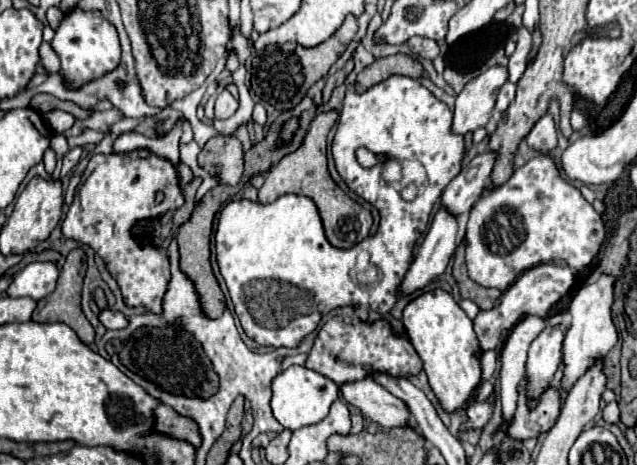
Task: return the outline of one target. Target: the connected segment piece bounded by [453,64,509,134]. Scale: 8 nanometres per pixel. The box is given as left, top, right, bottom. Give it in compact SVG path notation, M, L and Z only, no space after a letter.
M497 64L485 70L481 76L469 80L465 88L457 94L453 132L467 134L469 130L485 126L487 120L491 118L497 92L507 82L507 78L509 78L507 66Z

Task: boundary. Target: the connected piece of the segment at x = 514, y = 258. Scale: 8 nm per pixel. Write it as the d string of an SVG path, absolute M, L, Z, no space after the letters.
M539 154L521 168L515 168L509 182L505 182L499 188L493 188L491 192L485 192L479 198L479 202L471 208L465 232L469 278L485 288L497 288L505 292L517 280L519 274L523 274L533 266L547 264L553 260L563 260L573 270L581 272L593 262L603 240L605 240L605 226L601 216L593 210L593 206L581 196L577 188L573 188L567 180L559 176L551 158Z

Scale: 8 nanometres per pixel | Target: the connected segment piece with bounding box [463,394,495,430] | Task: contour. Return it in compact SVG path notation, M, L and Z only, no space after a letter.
M491 394L487 400L483 402L475 402L469 410L467 410L467 424L463 426L463 430L471 430L471 428L481 428L489 422L491 414L493 414L493 404L495 404L495 394Z

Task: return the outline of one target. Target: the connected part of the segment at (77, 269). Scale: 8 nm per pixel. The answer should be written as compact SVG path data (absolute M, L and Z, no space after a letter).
M75 248L67 254L67 260L61 268L61 276L57 280L57 288L51 292L53 296L47 296L43 300L37 302L37 308L33 312L33 320L35 322L63 322L67 324L69 328L73 328L77 332L77 336L85 342L85 344L91 344L93 338L95 338L95 332L93 332L93 326L89 324L89 320L85 318L85 314L81 312L81 302L79 302L79 294L81 294L81 286L83 286L83 278L85 278L85 272L87 272L87 258L85 258L85 252L81 248Z

